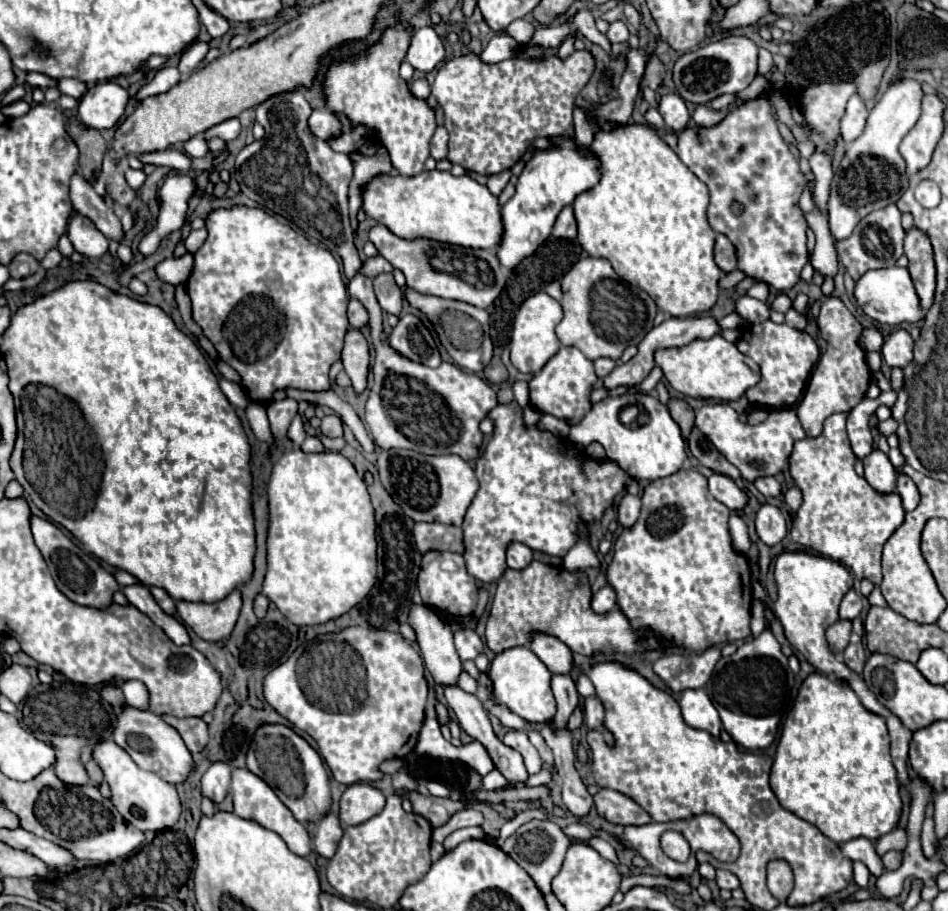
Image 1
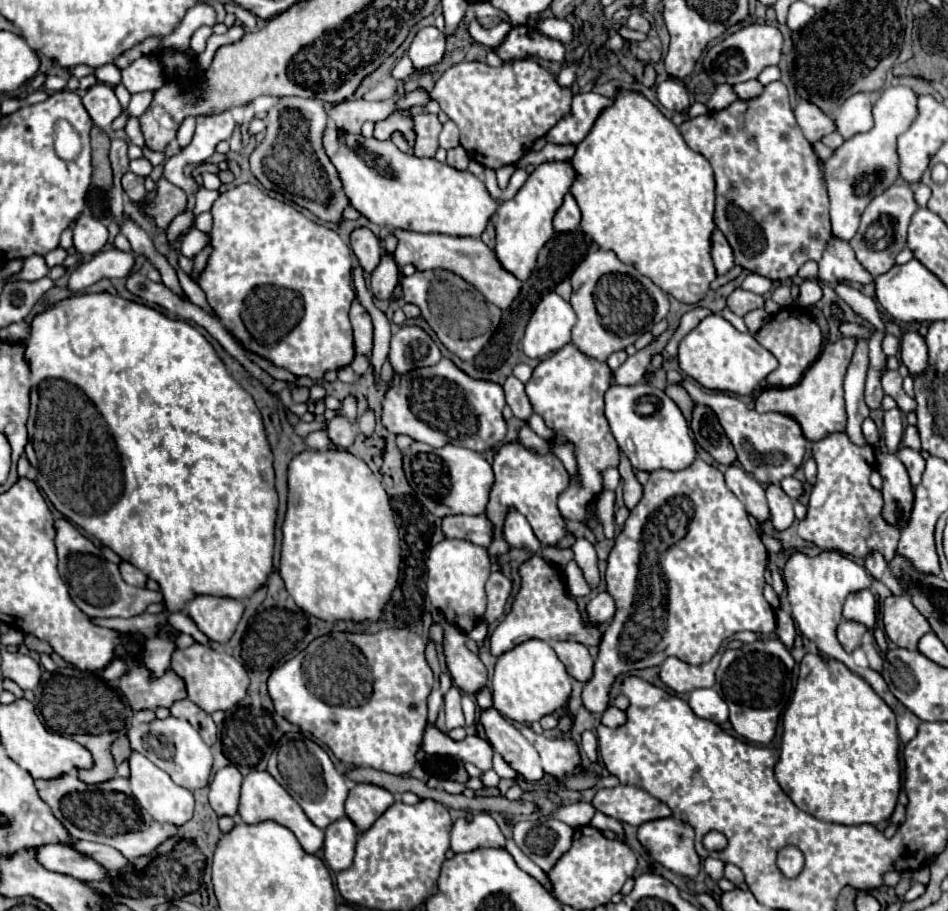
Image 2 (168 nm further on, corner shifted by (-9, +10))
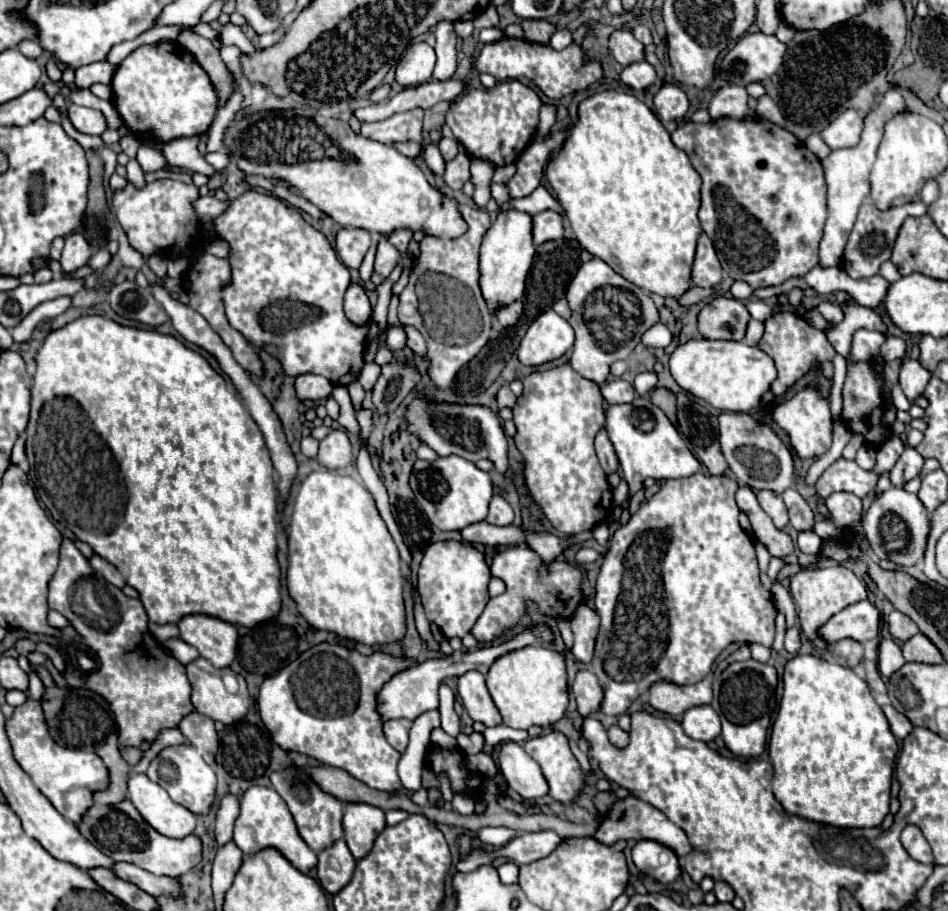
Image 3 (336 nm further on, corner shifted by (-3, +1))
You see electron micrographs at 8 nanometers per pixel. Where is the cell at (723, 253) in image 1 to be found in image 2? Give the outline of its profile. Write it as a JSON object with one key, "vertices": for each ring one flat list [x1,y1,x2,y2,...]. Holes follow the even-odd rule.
{"vertices":[[715,230,711,234,711,258,713,258,717,274,725,274,735,264,733,254,731,254,731,246,727,246,727,240,723,238,723,234,719,234,719,230]]}

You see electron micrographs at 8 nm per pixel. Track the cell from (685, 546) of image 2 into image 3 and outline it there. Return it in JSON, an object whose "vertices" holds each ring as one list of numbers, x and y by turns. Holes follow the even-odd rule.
{"vertices":[[695,473,691,477,685,479,669,479,661,485,661,489,647,501,643,501,637,509,637,513,631,515,631,519,627,521,627,525,621,525,611,541,609,541,609,551,603,557,603,565,599,569,599,577,597,577,597,585,595,585,595,609,601,617,601,629,599,629,599,637,597,637,597,645,595,645,595,657,589,665,589,669,599,677,599,683,603,687,603,703,601,703,601,713,605,715,621,715,627,711,627,707,631,705,631,701,645,693,651,683,659,681,659,679,669,679,673,683,685,685,685,683,697,683,701,681,709,671,713,661,717,659,717,655,733,641,743,641,743,643,759,643,765,647,773,645,773,635,775,635,775,607,771,601,771,593,761,589,759,583,759,567,757,567,757,557,755,557,755,547,753,541,745,535,745,531,741,529,737,517,739,517,739,507,735,503,735,491,737,491,737,481,727,477,727,475,703,475,703,473],[637,541,639,547,639,571,625,571,625,555,631,547,631,543],[605,669,613,669,613,677,631,677,631,681,615,681,613,677,609,677,605,673]]}

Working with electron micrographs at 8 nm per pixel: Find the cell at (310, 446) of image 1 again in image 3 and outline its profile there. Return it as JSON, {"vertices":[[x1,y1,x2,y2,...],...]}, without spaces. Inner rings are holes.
{"vertices":[[303,437,301,439,301,453,305,457,317,457,317,449,319,449,319,441,313,437]]}

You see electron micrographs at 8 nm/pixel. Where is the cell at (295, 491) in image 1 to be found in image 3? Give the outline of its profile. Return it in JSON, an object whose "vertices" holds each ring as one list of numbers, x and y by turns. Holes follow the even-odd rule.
{"vertices":[[321,469,309,473,297,491,293,513,287,527,289,567,287,589,301,617,315,629,333,631,365,645,381,645,397,641,405,635,403,607,403,575,397,545,381,519,373,495,363,483,351,475]]}

